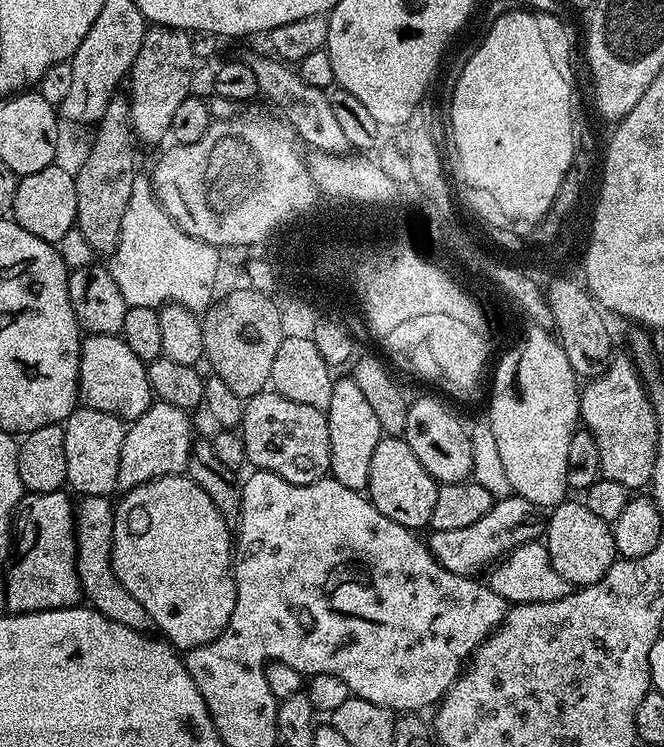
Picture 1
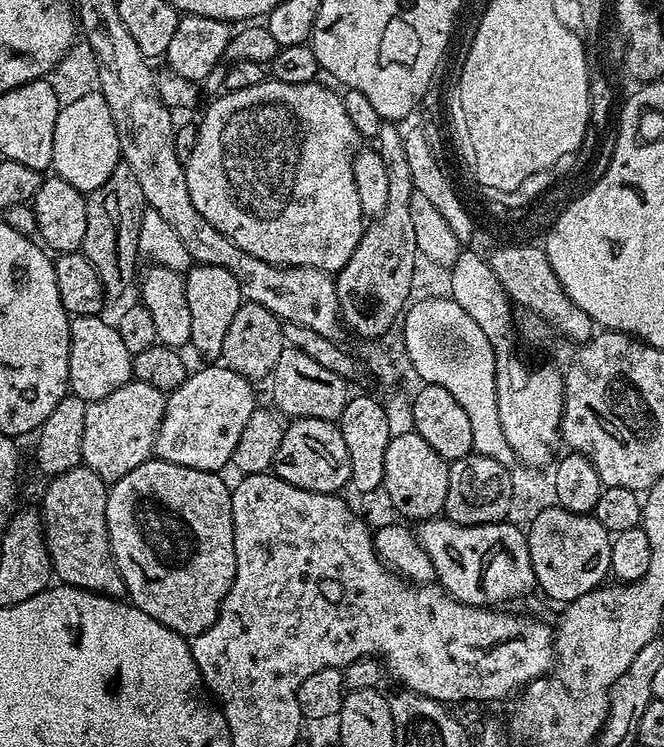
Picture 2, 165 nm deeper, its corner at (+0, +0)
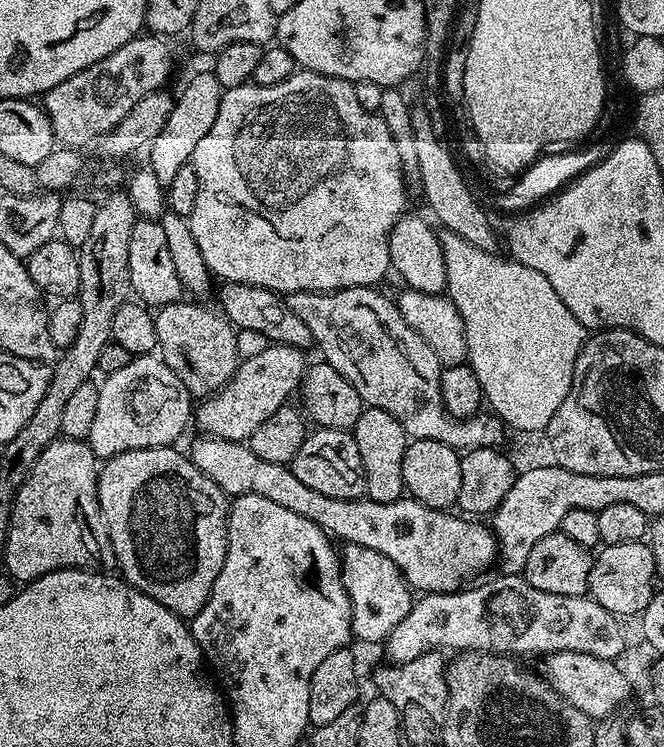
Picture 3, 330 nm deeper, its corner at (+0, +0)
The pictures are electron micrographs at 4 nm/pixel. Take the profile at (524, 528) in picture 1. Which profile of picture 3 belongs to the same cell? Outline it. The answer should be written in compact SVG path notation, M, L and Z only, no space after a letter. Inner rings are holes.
M344 544L339 549L338 555L340 557L340 577L352 607L352 635L357 641L360 639L364 644L383 645L390 630L394 630L394 626L398 622L402 622L402 618L406 618L406 614L410 614L414 603L413 589L398 570L398 566L394 566L394 562L390 562L390 558L386 558L386 554L378 554L378 550L370 550L370 546Z

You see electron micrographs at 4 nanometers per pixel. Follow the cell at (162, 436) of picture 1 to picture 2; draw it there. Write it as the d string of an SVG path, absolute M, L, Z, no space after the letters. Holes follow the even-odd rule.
M204 366L193 371L173 392L167 393L164 402L162 426L158 426L155 459L190 466L194 470L220 472L232 463L234 446L258 407L253 381L227 366Z

